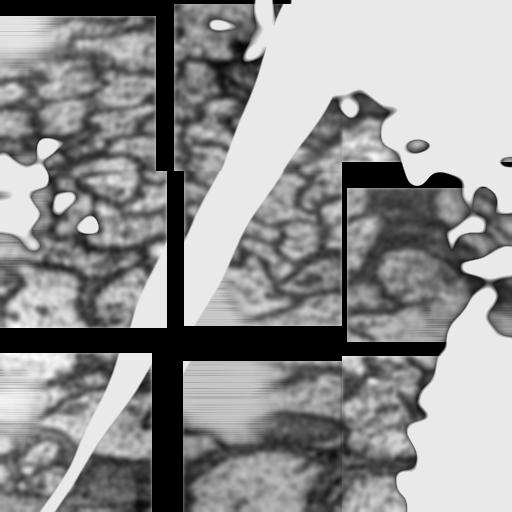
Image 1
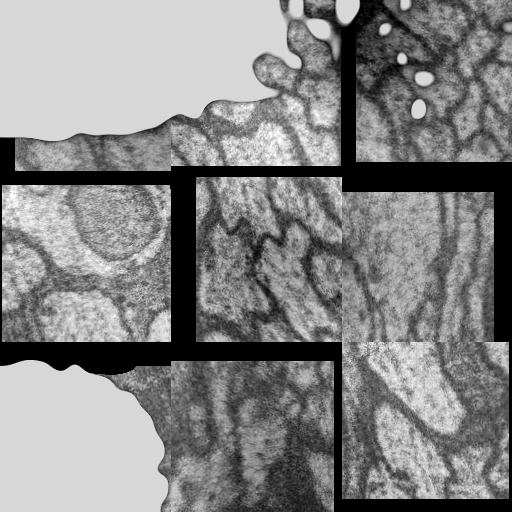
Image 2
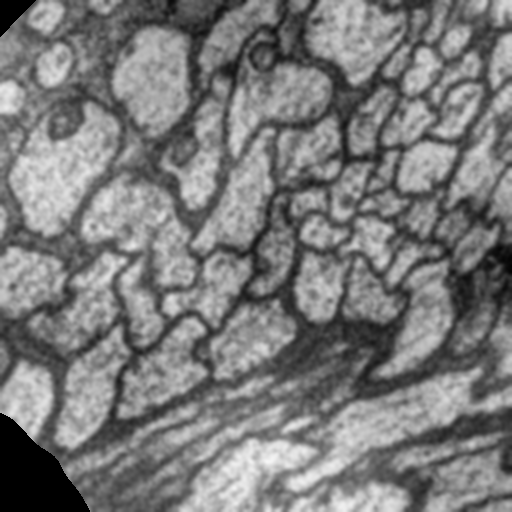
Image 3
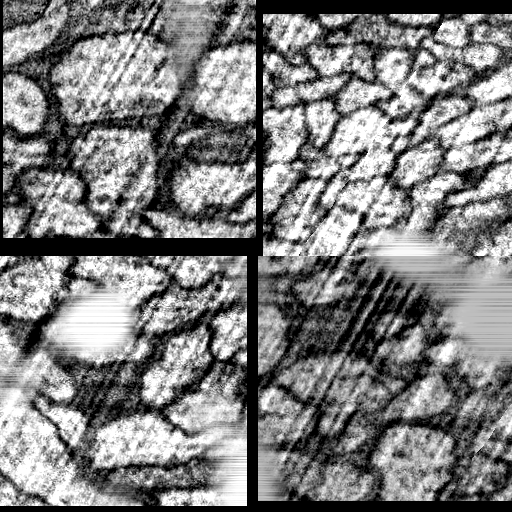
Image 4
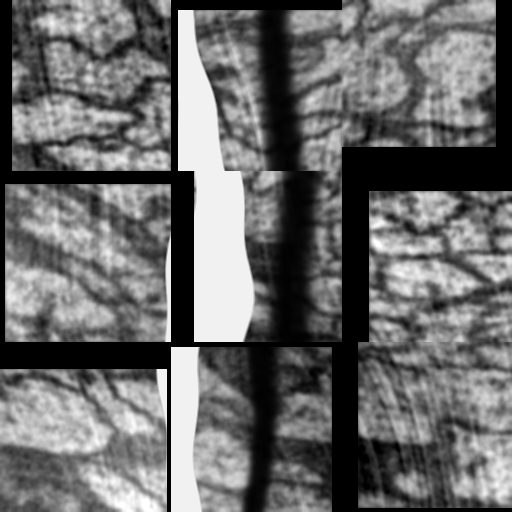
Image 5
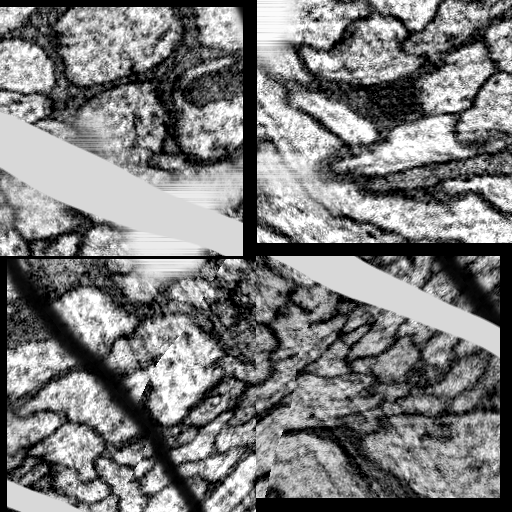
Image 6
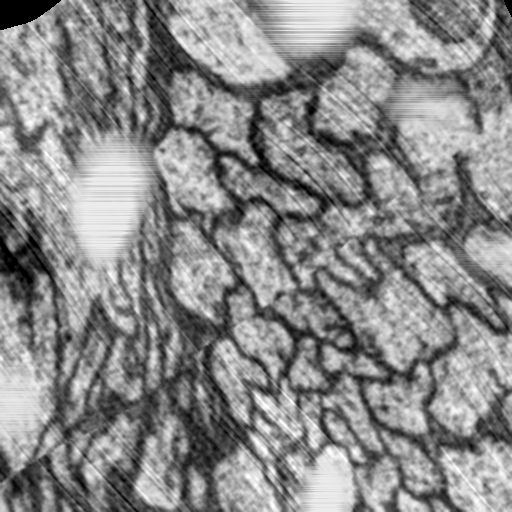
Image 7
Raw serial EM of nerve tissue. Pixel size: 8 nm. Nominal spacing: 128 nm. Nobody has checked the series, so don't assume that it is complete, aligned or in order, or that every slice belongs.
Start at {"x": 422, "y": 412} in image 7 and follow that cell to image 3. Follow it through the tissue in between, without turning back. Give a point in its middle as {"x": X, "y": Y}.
{"x": 316, "y": 152}

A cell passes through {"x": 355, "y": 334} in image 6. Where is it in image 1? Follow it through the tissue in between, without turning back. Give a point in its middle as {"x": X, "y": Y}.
{"x": 196, "y": 80}

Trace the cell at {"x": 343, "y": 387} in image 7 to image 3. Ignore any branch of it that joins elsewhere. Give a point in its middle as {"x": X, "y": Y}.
{"x": 347, "y": 189}

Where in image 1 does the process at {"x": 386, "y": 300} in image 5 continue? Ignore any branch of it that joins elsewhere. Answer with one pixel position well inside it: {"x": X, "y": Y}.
{"x": 147, "y": 147}

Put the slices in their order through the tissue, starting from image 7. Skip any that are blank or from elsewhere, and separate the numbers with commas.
7, 2, 3, 5, 1, 4, 6

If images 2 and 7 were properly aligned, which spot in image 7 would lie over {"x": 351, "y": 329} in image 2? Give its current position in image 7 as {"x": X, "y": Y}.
{"x": 25, "y": 268}

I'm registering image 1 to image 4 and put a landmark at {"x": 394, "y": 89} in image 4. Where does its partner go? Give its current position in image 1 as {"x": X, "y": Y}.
{"x": 94, "y": 185}

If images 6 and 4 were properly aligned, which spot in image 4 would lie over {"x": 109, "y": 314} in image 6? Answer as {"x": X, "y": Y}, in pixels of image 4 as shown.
{"x": 341, "y": 382}

